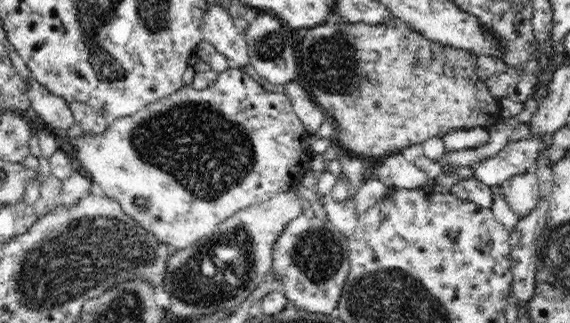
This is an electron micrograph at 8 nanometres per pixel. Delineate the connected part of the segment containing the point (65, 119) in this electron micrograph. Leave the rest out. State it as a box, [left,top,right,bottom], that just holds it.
[24,75,75,131]

